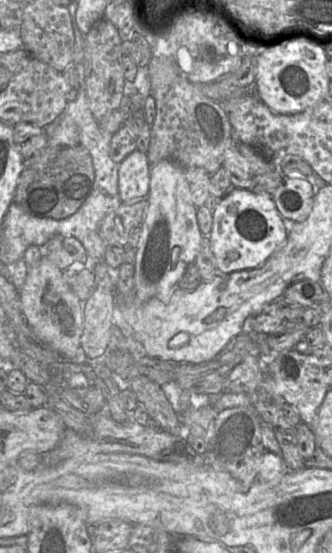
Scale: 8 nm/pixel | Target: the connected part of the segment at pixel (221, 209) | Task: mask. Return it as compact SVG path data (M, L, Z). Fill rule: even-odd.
M233 188L212 211L212 230L208 236L219 273L260 267L286 241L293 222L282 217L271 195Z

